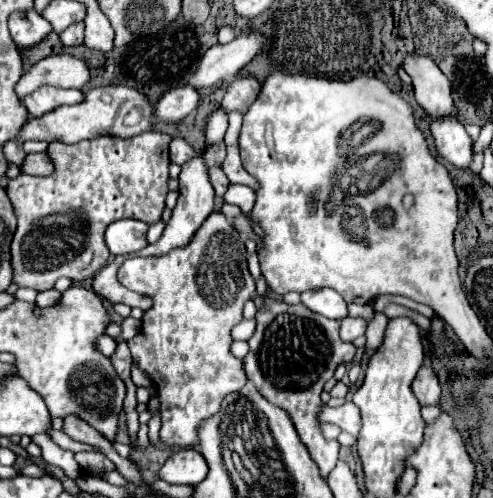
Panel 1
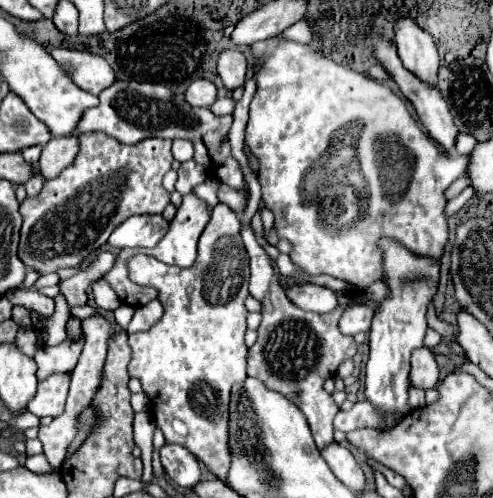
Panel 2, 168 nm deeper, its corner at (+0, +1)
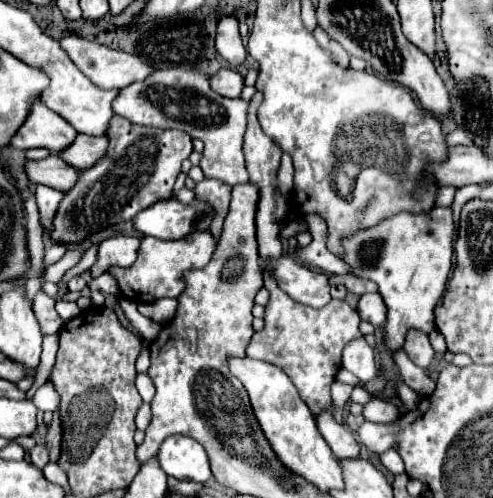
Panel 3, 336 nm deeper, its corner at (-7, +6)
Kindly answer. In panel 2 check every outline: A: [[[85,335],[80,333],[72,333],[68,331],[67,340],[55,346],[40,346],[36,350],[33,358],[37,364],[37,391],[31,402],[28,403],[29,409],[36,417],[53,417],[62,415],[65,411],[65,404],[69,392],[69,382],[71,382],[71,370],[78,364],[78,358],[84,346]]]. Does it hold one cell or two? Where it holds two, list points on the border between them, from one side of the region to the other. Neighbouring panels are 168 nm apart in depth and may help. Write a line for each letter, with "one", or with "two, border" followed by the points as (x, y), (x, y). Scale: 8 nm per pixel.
A: two, border (69, 373), (61, 371), (39, 380)

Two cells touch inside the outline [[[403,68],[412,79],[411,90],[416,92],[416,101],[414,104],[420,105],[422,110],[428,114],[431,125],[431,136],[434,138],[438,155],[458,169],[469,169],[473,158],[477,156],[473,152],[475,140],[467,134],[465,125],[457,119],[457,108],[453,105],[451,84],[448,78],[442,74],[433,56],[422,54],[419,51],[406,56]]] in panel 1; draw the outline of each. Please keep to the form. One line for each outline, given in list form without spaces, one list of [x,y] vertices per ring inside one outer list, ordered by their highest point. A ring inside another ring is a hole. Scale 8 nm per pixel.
[[[416,51],[406,56],[403,68],[412,79],[411,90],[416,92],[414,104],[420,105],[430,120],[448,117],[457,119],[451,84],[436,65],[433,56]]]
[[[453,117],[433,119],[429,123],[438,155],[458,169],[469,169],[477,154],[473,152],[475,140],[467,134],[465,125]]]

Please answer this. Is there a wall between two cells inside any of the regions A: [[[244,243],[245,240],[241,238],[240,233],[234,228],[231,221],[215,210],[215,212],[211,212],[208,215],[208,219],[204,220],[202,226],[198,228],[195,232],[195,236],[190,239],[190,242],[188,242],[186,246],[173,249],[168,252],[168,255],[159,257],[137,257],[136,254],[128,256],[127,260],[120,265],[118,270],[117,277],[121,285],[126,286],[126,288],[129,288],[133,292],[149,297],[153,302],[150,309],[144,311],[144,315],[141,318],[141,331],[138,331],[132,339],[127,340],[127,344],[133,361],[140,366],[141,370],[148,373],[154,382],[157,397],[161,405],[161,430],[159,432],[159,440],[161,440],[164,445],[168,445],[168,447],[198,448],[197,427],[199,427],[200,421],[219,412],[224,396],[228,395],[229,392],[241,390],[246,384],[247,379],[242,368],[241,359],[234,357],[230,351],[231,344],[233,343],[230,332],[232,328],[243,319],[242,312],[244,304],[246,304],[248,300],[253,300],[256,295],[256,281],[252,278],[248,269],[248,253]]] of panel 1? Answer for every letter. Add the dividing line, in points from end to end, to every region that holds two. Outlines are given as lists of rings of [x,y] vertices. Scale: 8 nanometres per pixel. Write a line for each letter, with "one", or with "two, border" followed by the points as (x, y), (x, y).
A: one

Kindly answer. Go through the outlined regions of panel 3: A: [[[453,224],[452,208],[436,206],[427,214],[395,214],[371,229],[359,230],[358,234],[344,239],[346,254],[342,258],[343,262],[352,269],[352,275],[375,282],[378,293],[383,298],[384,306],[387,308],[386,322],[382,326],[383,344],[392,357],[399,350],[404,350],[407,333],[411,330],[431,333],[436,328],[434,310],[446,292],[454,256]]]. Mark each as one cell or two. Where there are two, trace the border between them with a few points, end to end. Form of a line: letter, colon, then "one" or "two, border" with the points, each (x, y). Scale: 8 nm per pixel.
A: one

